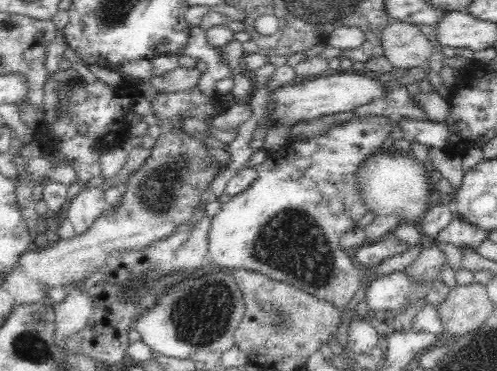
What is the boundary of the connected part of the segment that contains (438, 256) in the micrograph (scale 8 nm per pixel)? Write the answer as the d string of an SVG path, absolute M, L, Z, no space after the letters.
M437 243L425 247L418 257L405 268L406 275L416 281L434 281L439 277L439 271L448 264L446 252L438 248Z

